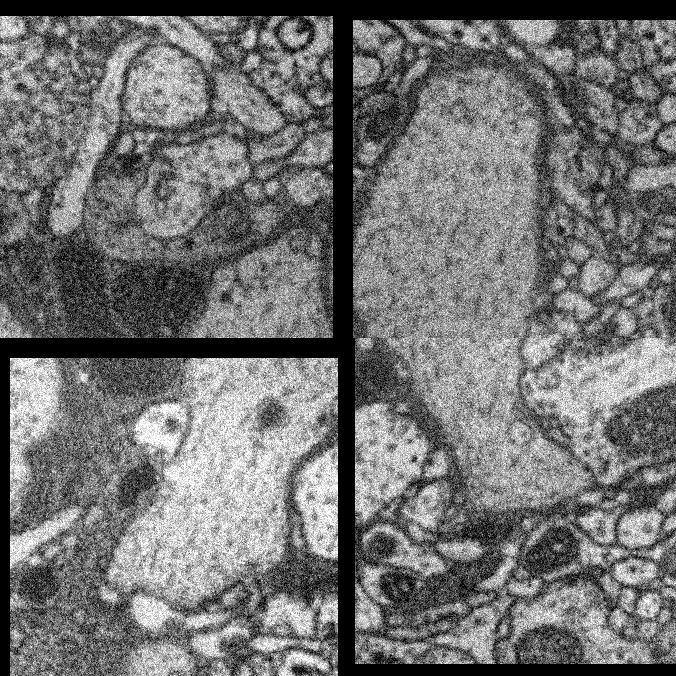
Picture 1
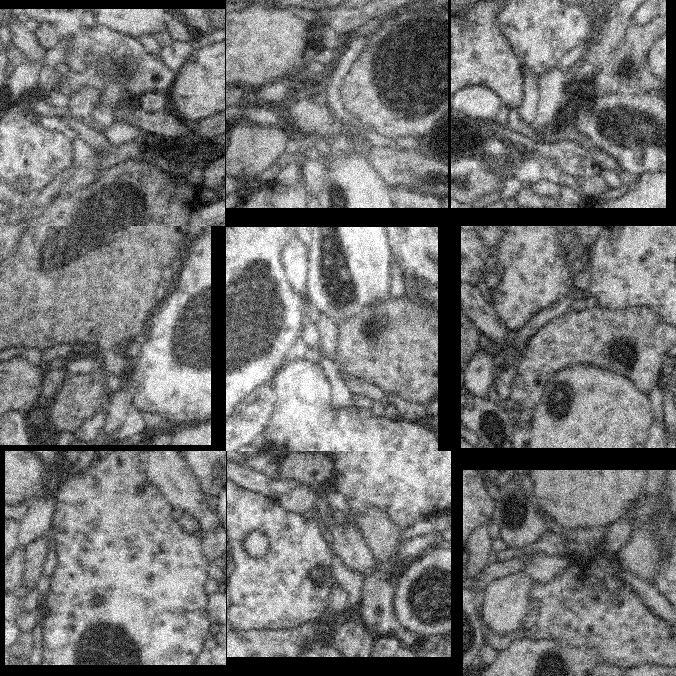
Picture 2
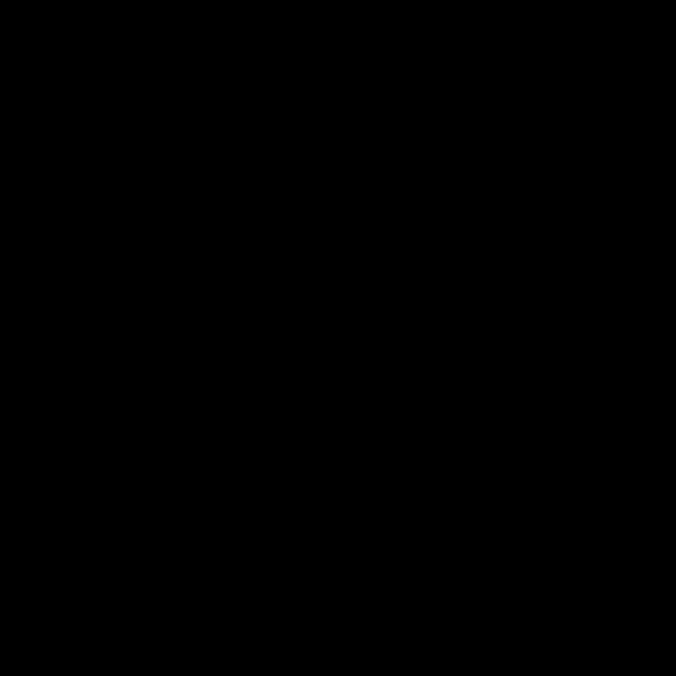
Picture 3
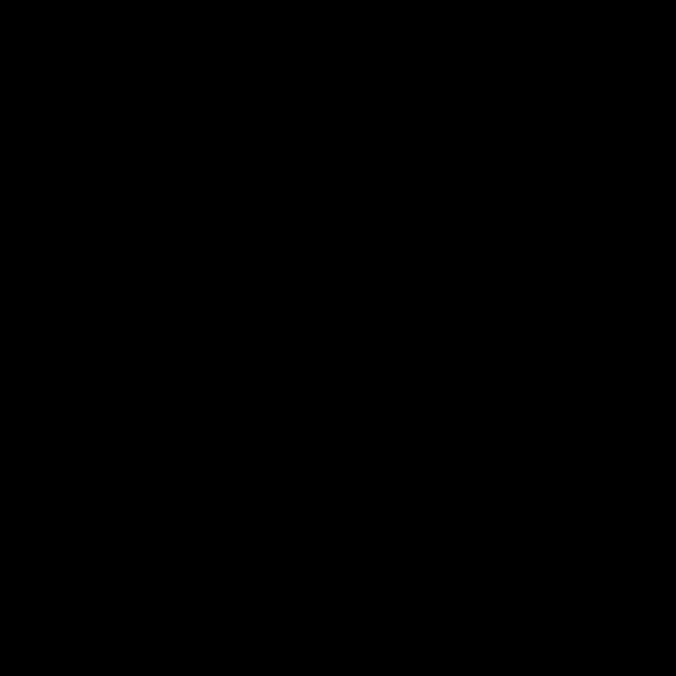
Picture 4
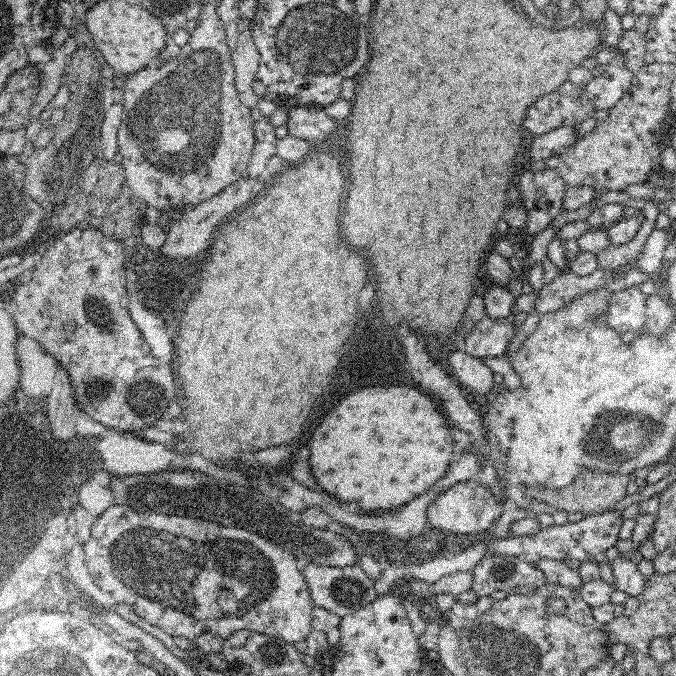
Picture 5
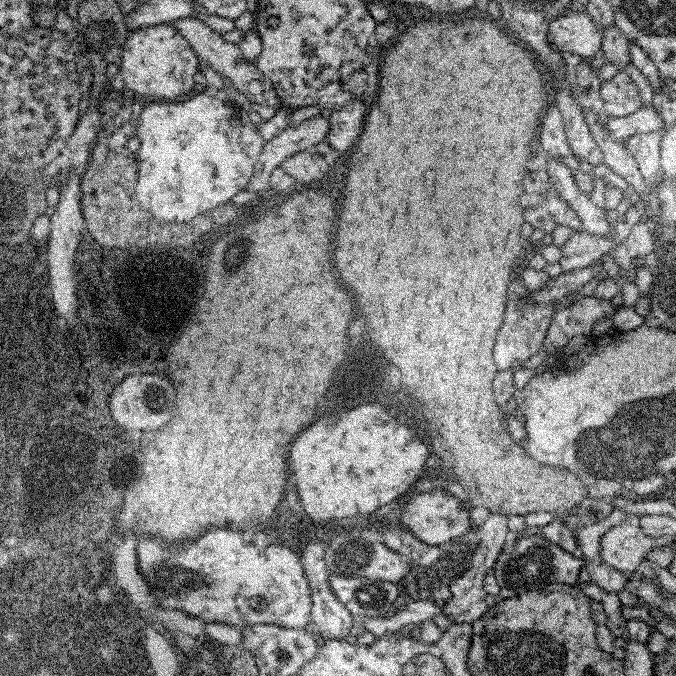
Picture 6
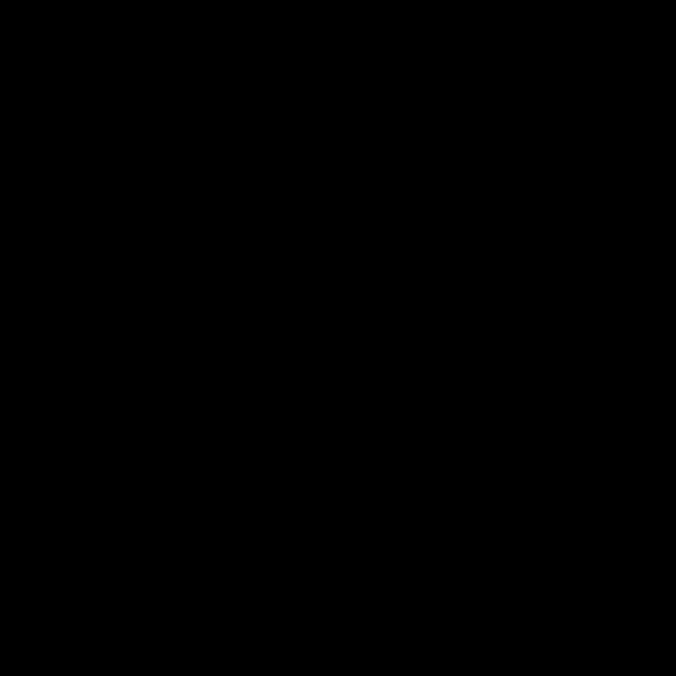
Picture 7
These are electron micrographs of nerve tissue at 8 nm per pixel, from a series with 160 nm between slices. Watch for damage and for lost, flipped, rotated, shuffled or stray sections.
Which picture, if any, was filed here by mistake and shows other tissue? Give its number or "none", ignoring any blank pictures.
2

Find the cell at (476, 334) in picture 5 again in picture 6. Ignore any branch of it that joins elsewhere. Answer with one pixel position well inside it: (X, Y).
(521, 337)

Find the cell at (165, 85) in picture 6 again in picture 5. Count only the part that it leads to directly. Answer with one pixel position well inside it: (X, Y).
(127, 36)

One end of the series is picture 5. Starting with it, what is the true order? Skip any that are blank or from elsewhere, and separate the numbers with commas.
5, 6, 1

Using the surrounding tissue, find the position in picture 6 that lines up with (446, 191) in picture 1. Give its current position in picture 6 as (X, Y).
(432, 172)

